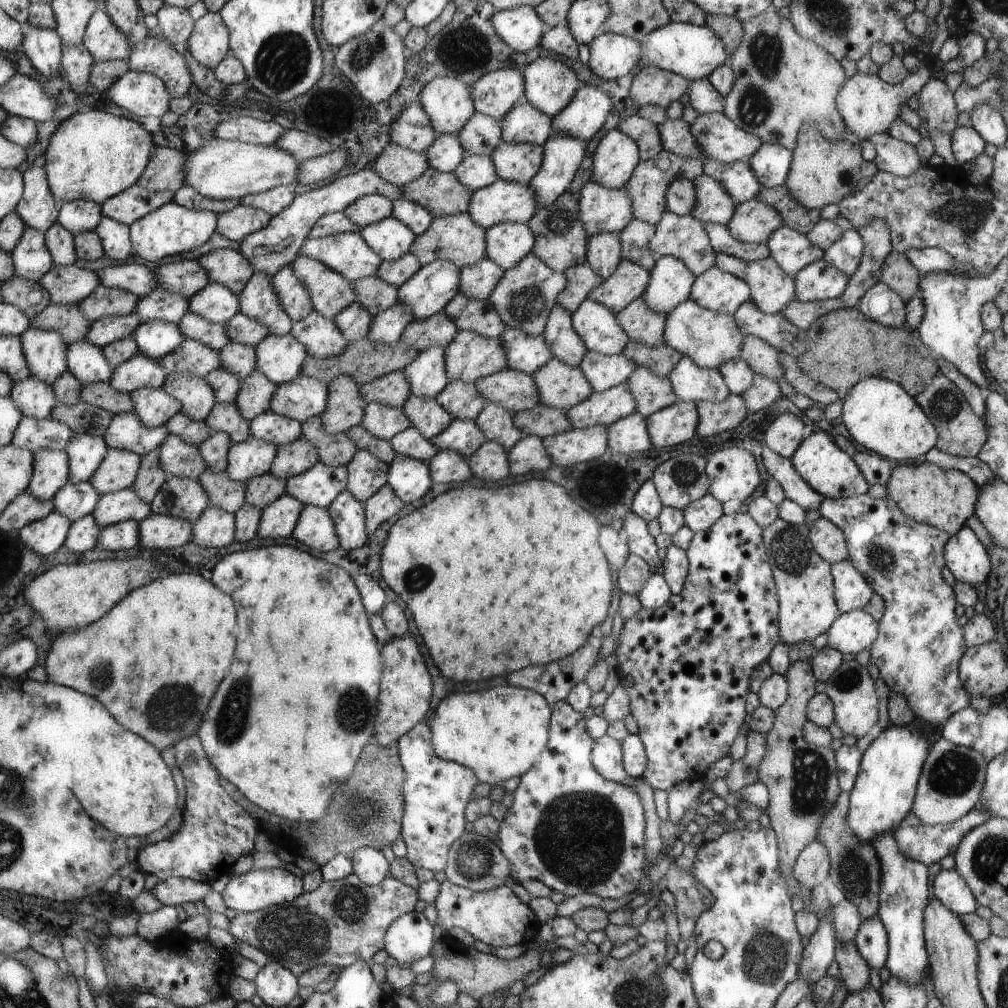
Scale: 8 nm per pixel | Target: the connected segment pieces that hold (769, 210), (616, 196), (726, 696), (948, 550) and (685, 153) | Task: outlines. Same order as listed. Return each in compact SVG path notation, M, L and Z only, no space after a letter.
M756 198L737 204L735 214L732 215L731 220L725 225L736 240L743 243L754 243L759 245L770 239L770 236L772 236L777 228L783 226L783 219L779 215L779 212L775 208L772 208L772 205L765 205L763 201Z
M590 180L579 192L578 201L579 219L587 232L588 238L602 233L619 233L633 219L632 201L626 188L612 190Z
M735 513L723 515L708 531L693 533L688 550L687 559L692 560L692 572L688 572L688 588L684 592L672 595L657 609L642 607L634 617L624 620L617 647L611 659L619 682L629 698L629 709L637 720L638 736L643 741L647 751L647 770L642 780L653 789L669 791L679 782L704 781L704 772L708 766L720 758L726 758L730 746L738 738L738 732L746 720L746 696L750 688L750 674L771 656L771 652L781 642L779 635L779 602L777 601L772 565L769 562L767 548L765 547L764 528L758 524L748 513Z
M964 526L951 535L943 551L946 568L956 581L973 587L986 582L992 570L991 560L987 548L970 527Z
M666 119L657 125L664 151L683 157L700 157L701 151L686 125L681 119Z

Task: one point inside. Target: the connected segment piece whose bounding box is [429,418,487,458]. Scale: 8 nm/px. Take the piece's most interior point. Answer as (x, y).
(462, 436)

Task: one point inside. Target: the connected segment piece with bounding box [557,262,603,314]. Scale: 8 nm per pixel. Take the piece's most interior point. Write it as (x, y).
(582, 279)

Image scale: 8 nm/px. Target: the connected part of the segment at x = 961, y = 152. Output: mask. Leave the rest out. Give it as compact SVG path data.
M956 127L951 136L951 149L958 166L970 165L986 148L984 140L972 127Z

